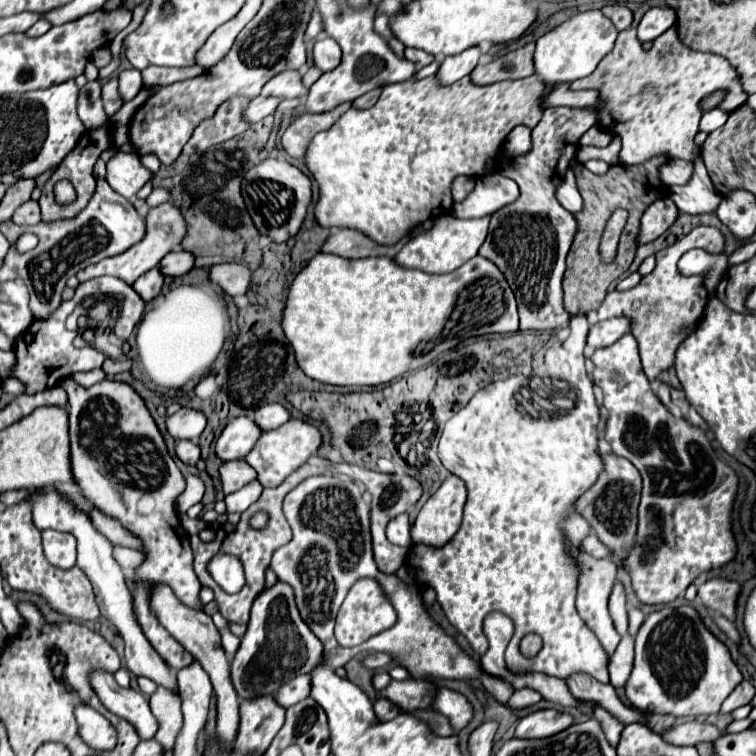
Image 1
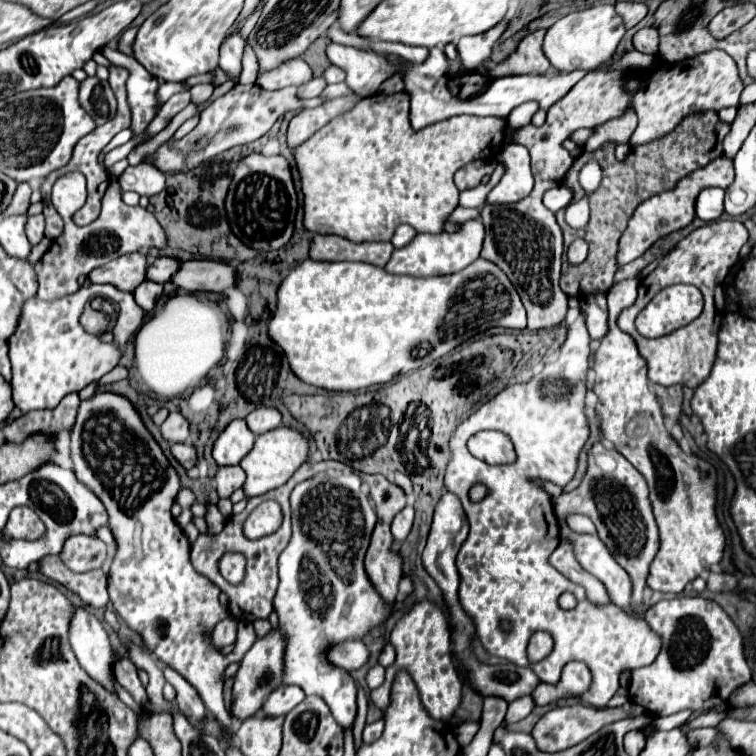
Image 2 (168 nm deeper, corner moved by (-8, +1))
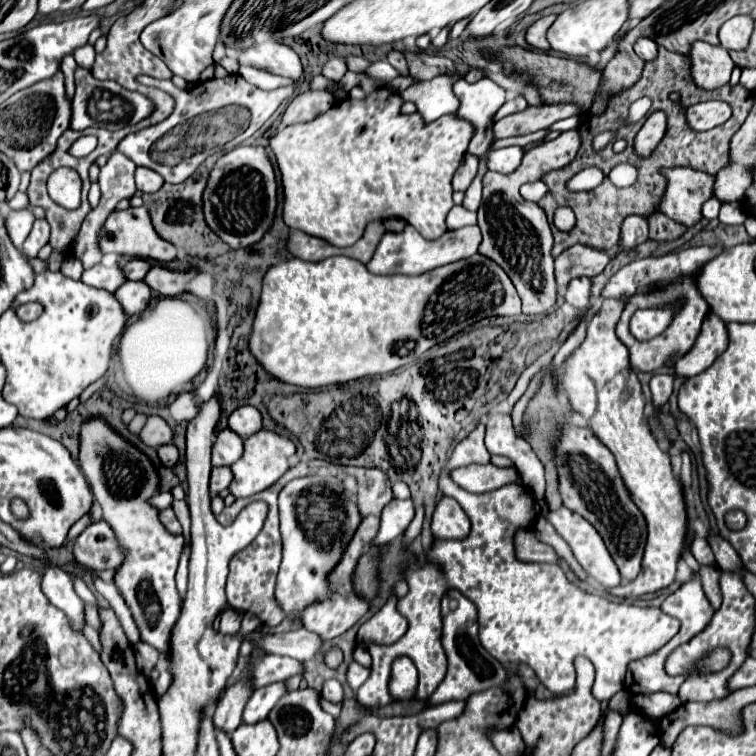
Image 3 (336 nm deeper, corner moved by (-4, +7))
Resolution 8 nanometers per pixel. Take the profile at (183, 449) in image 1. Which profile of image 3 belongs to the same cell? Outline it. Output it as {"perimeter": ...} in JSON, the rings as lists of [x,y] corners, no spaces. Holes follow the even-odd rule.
{"perimeter":[[[174,444],[160,446],[160,448],[158,448],[158,458],[160,458],[162,466],[166,466],[166,468],[172,468],[172,466],[178,462],[178,448],[176,448]]]}

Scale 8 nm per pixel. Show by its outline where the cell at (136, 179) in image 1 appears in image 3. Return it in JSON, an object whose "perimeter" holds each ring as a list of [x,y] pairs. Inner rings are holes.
{"perimeter":[[[136,168],[136,186],[140,192],[158,192],[162,188],[164,178],[150,168]]]}

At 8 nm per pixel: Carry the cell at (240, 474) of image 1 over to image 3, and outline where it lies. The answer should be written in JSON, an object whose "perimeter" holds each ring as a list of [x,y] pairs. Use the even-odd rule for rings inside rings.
{"perimeter":[[[212,468],[212,476],[210,476],[210,494],[218,494],[220,490],[228,488],[228,484],[232,482],[232,472],[230,468]]]}

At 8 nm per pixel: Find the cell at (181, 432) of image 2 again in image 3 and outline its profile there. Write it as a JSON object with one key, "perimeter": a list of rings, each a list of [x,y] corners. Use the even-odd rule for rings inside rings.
{"perimeter":[[[148,416],[144,428],[140,430],[138,438],[146,444],[146,446],[152,446],[152,448],[158,448],[158,446],[164,446],[164,444],[170,444],[172,442],[172,430],[170,426],[158,418],[158,416]]]}

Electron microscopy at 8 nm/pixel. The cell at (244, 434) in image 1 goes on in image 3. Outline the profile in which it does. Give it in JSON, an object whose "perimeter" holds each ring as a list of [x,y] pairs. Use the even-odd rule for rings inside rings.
{"perimeter":[[[230,428],[220,430],[212,446],[212,466],[232,466],[244,452],[242,442],[244,440]]]}

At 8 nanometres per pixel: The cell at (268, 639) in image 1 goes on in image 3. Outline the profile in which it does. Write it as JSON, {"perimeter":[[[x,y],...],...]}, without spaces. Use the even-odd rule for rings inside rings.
{"perimeter":[[[242,678],[238,684],[228,688],[224,696],[218,700],[216,712],[214,712],[214,726],[222,732],[232,734],[242,724],[242,710],[252,694],[252,686],[246,678]]]}

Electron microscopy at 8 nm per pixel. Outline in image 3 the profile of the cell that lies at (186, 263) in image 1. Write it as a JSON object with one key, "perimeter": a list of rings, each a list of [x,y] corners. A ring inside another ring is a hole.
{"perimeter":[[[134,258],[134,260],[130,260],[128,264],[122,266],[126,280],[144,280],[148,270],[150,270],[150,264],[146,260],[140,260],[140,258]]]}

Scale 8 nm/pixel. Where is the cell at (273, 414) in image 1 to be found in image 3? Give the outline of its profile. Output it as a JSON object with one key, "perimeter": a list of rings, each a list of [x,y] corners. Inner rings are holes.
{"perimeter":[[[240,406],[228,416],[228,428],[232,428],[238,436],[248,438],[262,428],[260,412],[254,406]]]}

